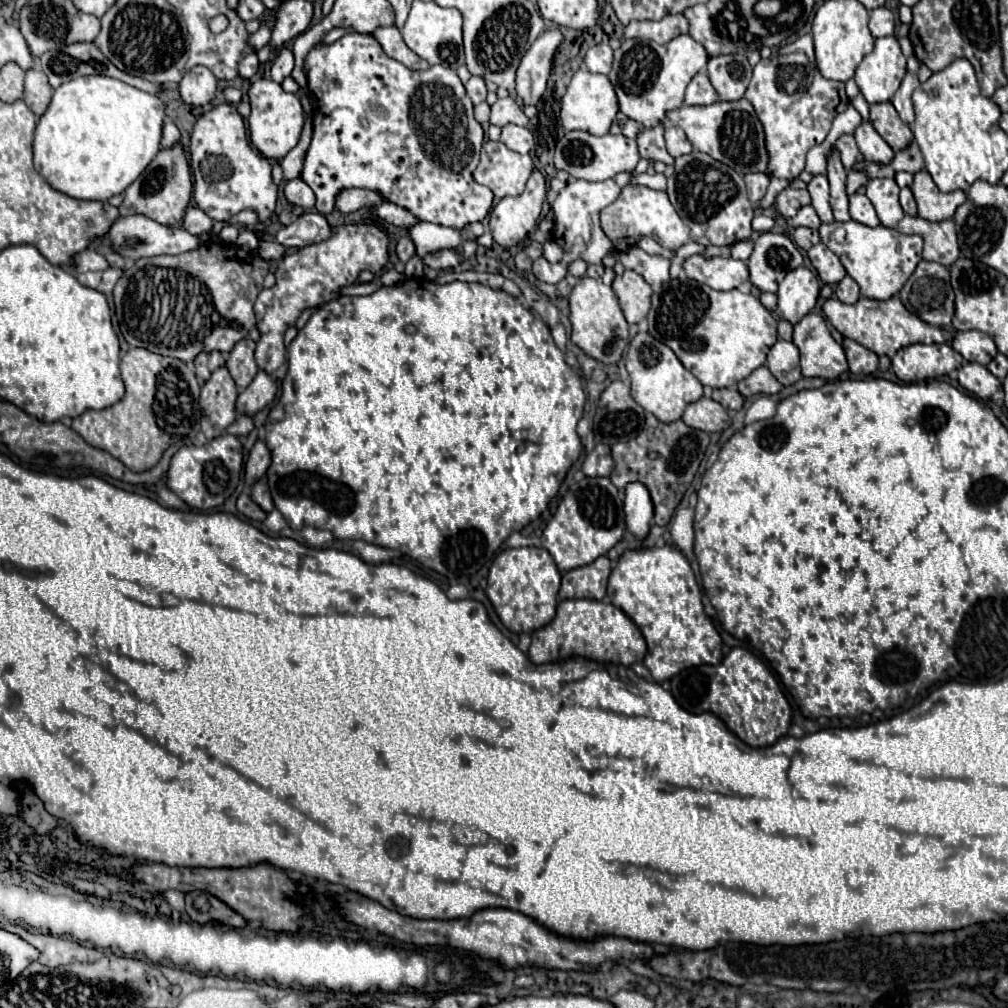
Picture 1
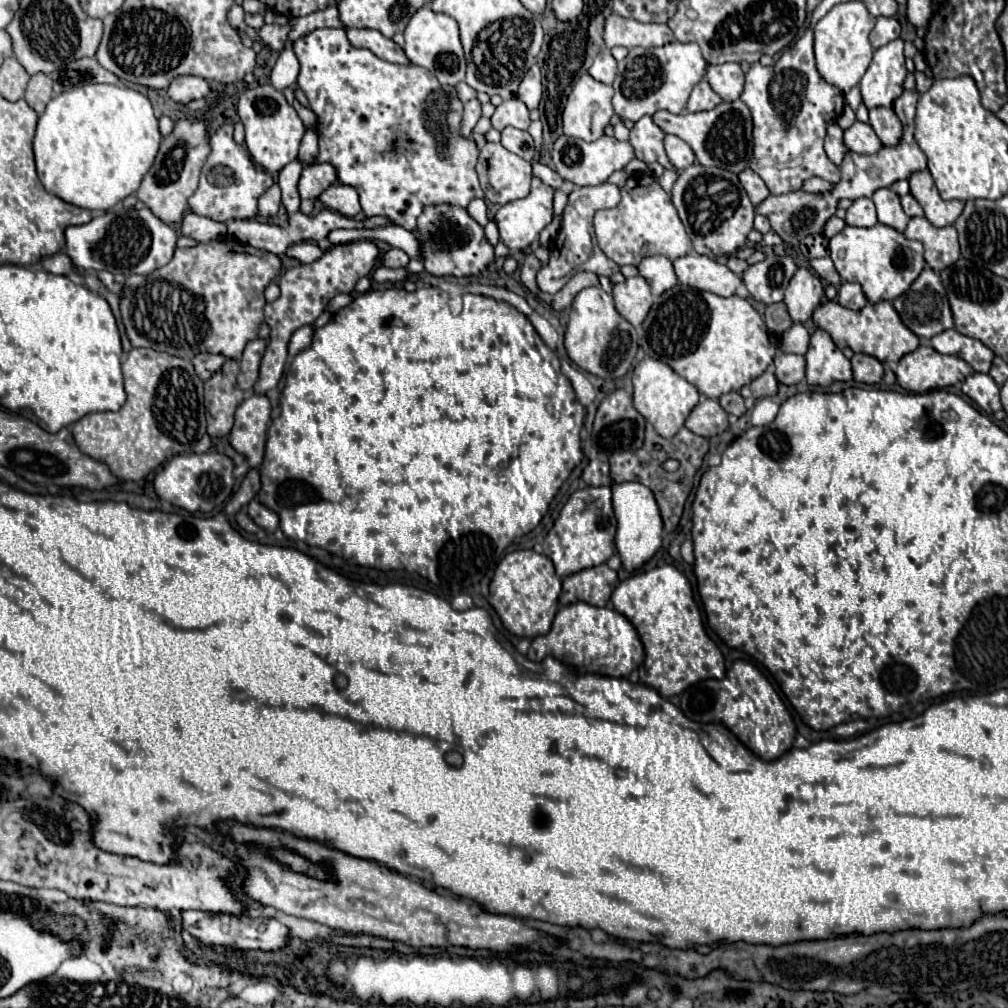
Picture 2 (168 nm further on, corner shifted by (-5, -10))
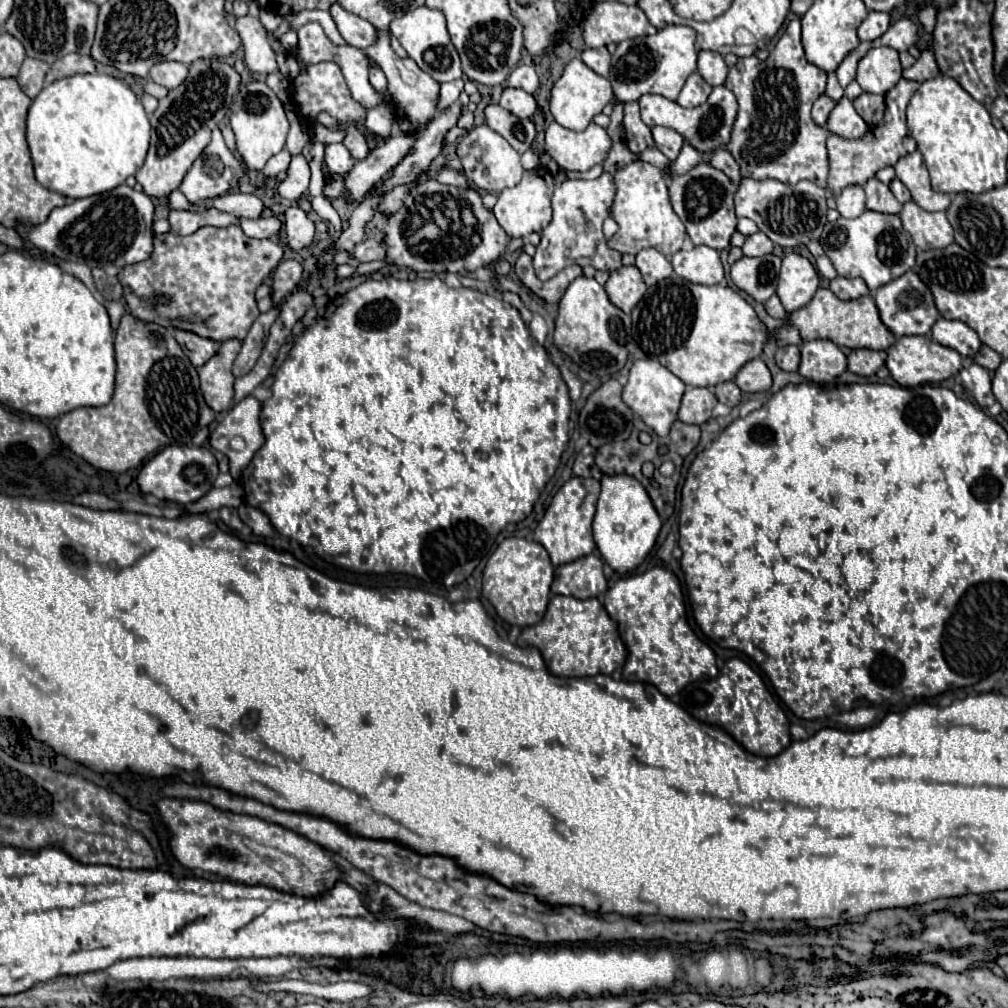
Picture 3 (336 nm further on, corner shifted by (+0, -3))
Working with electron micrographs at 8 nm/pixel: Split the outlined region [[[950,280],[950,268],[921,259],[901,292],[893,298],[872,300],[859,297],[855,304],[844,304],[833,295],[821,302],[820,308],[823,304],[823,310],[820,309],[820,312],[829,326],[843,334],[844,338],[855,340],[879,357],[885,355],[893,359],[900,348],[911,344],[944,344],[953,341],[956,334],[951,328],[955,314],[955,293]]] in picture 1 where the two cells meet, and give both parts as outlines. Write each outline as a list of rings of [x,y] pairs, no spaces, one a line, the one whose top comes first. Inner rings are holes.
[[[921,259],[915,272],[903,285],[898,296],[903,301],[907,311],[919,316],[919,319],[923,320],[924,323],[935,327],[951,328],[955,314],[955,293],[952,290],[950,280],[950,268],[938,262]]]
[[[833,295],[821,302],[820,308],[822,304],[823,310],[820,309],[820,312],[831,328],[843,334],[844,338],[850,338],[865,348],[869,348],[879,357],[885,355],[893,359],[900,348],[911,346],[911,344],[951,343],[956,334],[952,328],[935,327],[924,323],[923,320],[919,319],[919,316],[907,311],[898,295],[889,298],[889,300],[872,300],[872,298],[859,297],[855,304],[844,304]]]

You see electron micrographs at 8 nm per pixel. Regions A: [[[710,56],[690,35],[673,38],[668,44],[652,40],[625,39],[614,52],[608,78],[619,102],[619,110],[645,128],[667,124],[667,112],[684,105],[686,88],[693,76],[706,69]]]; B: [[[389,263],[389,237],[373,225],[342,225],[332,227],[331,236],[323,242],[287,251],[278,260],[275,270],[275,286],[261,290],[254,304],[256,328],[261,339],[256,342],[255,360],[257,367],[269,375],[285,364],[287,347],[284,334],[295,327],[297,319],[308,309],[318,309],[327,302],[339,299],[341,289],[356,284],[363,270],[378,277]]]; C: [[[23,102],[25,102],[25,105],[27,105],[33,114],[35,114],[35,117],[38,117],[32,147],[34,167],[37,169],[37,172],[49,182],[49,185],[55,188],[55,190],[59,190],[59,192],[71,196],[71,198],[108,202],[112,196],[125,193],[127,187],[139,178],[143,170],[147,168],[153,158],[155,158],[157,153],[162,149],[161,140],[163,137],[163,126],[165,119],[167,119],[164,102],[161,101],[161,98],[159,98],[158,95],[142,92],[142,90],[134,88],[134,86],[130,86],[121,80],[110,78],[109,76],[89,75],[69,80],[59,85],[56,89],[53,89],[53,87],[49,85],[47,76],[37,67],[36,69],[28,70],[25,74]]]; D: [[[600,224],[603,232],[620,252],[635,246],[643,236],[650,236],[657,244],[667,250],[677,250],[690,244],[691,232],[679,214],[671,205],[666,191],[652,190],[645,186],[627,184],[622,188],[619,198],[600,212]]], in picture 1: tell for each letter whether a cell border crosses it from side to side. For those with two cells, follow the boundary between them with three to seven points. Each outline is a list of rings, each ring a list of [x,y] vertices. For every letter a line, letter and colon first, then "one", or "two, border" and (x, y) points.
A: one
B: one
C: two, border (54, 89), (48, 106), (38, 117)
D: one

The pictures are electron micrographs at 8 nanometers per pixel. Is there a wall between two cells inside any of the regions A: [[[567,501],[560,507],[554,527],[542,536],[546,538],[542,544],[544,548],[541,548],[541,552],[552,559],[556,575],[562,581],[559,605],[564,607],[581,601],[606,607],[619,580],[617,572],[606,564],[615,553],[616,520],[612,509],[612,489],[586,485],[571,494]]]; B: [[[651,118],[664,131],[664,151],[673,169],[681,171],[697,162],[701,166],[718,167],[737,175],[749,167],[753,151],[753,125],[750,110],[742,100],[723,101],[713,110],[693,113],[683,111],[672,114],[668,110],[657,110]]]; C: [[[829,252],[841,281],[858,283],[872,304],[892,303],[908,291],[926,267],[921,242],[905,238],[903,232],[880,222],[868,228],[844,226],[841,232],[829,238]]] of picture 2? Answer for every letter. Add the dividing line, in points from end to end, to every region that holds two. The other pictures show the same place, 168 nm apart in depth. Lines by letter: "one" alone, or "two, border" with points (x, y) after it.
A: two, border (605, 563), (580, 569), (561, 579)
B: two, border (665, 135), (673, 134), (683, 139), (695, 155), (696, 161)
C: one

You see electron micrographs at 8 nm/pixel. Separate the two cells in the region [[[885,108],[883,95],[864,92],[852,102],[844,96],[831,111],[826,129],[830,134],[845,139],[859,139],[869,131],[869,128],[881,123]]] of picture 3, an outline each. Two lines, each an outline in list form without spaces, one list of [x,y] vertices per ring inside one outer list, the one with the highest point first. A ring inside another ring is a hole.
[[[861,93],[855,101],[852,101],[855,110],[863,118],[870,128],[881,123],[885,113],[885,97],[874,93]]]
[[[844,96],[829,115],[827,128],[830,134],[839,135],[845,139],[859,139],[869,131],[869,125],[858,115],[853,103]]]

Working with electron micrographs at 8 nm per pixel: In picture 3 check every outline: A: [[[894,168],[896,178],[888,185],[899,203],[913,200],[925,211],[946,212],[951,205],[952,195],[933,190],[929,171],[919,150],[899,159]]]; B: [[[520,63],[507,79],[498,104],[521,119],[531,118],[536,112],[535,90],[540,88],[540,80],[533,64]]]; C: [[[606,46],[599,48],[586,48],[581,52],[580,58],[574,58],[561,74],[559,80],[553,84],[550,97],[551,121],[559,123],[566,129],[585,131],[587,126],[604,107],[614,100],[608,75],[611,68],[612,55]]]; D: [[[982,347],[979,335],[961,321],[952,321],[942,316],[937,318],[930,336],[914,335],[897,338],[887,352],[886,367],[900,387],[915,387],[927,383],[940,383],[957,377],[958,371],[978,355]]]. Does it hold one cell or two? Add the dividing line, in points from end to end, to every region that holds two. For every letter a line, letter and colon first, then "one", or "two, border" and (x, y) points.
A: two, border (895, 178), (909, 191), (912, 199)
B: two, border (507, 86), (522, 88), (532, 94)
C: two, border (580, 57), (590, 68), (607, 78)
D: two, border (931, 335), (934, 340), (944, 346), (954, 348), (967, 359)

